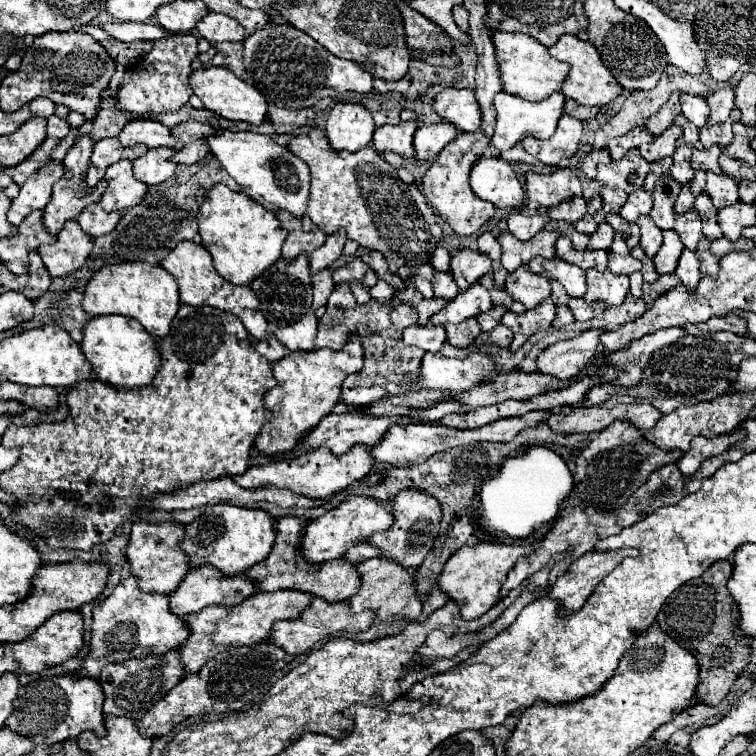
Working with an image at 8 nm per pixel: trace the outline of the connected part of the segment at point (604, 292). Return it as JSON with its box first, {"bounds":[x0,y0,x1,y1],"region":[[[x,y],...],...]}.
{"bounds":[584,268,628,304],"region":[[[596,268],[586,270],[586,296],[584,300],[604,300],[606,304],[620,304],[628,294],[628,276],[616,276],[612,272],[596,272]]]}

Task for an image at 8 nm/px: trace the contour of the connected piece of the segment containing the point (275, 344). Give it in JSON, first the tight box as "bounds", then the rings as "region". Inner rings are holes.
{"bounds":[256,334,288,362],"region":[[[270,334],[266,340],[258,340],[256,342],[256,350],[264,358],[268,358],[270,362],[278,362],[280,358],[284,358],[288,354],[288,350],[284,350],[284,344],[280,344],[274,334]]]}

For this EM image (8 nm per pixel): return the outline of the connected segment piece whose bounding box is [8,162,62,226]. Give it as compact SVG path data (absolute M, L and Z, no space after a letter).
M60 162L48 164L42 170L34 172L26 180L26 184L20 188L20 194L12 200L10 210L8 210L8 222L18 226L32 210L42 210L50 200L52 184L60 180L60 176L62 176Z

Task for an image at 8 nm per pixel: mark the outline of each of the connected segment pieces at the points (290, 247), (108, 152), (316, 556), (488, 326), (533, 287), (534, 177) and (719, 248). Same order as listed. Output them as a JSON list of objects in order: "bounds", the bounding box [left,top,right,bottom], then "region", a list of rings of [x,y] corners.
[{"bounds":[276,212,326,260],"region":[[[276,212],[276,218],[288,230],[288,238],[282,248],[282,256],[286,260],[292,260],[302,252],[312,254],[316,248],[320,248],[326,242],[326,236],[324,232],[320,232],[320,228],[312,228],[312,232],[304,232],[302,222],[296,220],[296,216],[288,216],[288,212]]]},{"bounds":[86,138,146,188],"region":[[[104,138],[100,142],[96,142],[94,152],[90,156],[90,166],[86,172],[86,184],[90,188],[94,188],[106,174],[108,166],[126,158],[126,160],[136,160],[140,156],[146,154],[146,146],[132,146],[132,148],[124,148],[118,138]]]},{"bounds":[302,496,394,564],"region":[[[348,496],[336,508],[328,510],[324,516],[308,524],[302,538],[302,554],[308,562],[312,560],[314,564],[336,560],[344,556],[344,552],[352,548],[352,544],[366,540],[374,532],[384,532],[386,528],[392,526],[392,522],[394,522],[394,516],[390,510],[390,502],[374,500],[370,496]]]},{"bounds":[478,306,506,332],"region":[[[492,306],[488,312],[480,314],[480,316],[478,316],[480,328],[482,328],[484,332],[492,330],[492,328],[494,328],[494,326],[500,322],[500,318],[504,316],[504,312],[506,312],[506,306]]]},{"bounds":[504,264,550,308],"region":[[[524,264],[524,268],[516,268],[516,272],[506,278],[504,288],[514,300],[520,300],[526,308],[534,308],[550,296],[550,280],[544,276],[536,276],[528,268],[528,264]]]},{"bounds":[526,168,582,214],"region":[[[570,168],[552,174],[526,172],[526,214],[534,214],[540,206],[556,206],[572,196],[582,196],[582,186]]]},{"bounds":[710,236,754,258],"region":[[[722,236],[722,238],[718,238],[718,240],[714,240],[714,242],[710,244],[712,254],[716,254],[716,256],[720,256],[720,258],[722,258],[724,254],[732,252],[732,250],[752,250],[752,248],[754,248],[752,240],[746,240],[746,238],[726,240],[726,236]]]}]

